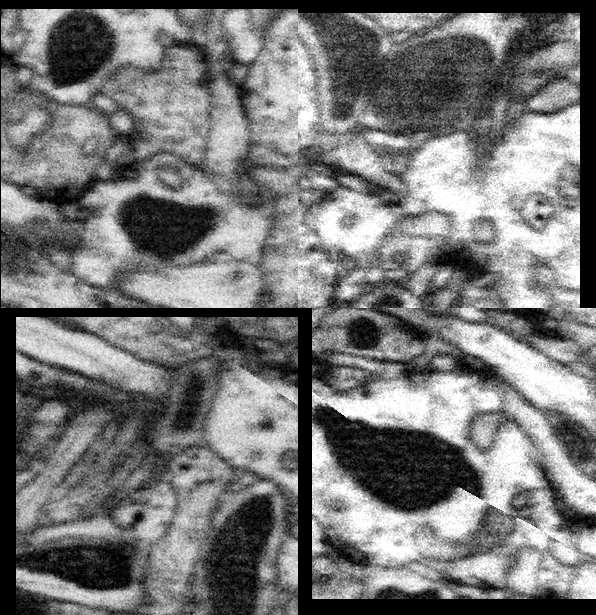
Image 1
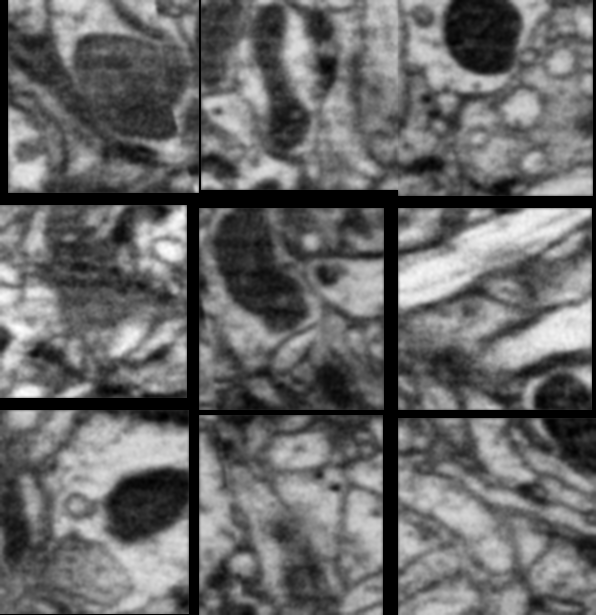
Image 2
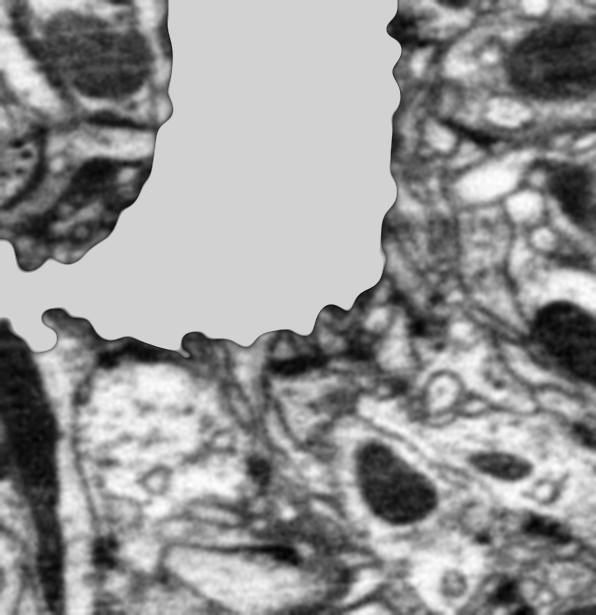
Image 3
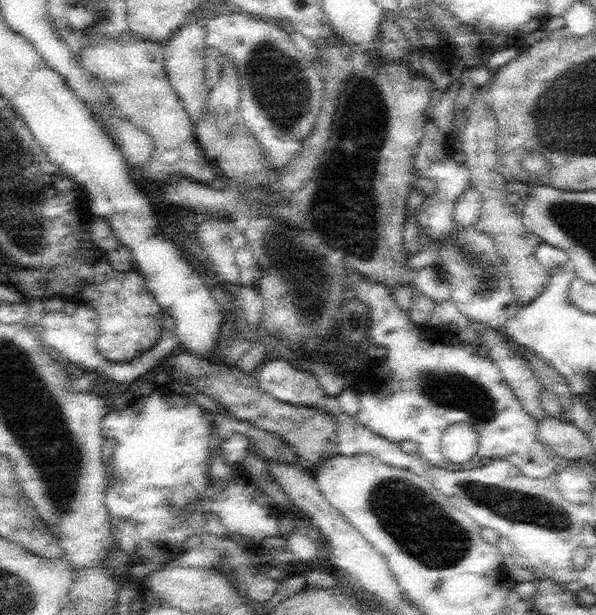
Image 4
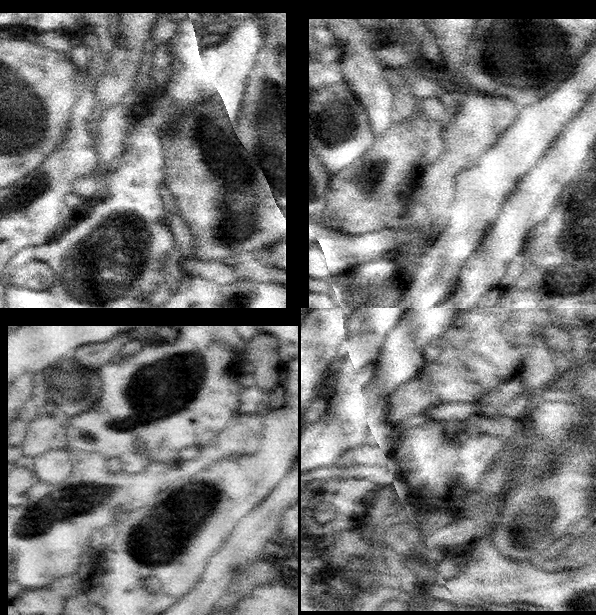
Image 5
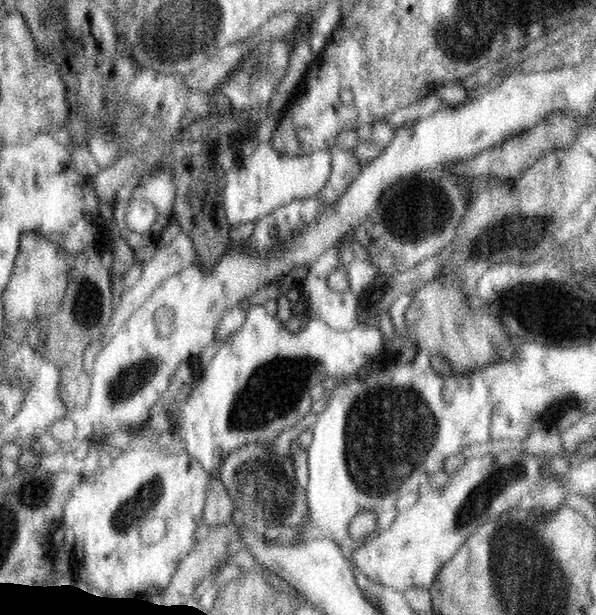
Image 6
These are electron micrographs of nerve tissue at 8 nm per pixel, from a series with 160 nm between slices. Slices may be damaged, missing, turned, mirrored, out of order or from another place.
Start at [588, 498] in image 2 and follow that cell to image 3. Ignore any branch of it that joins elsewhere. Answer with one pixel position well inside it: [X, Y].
[552, 399]

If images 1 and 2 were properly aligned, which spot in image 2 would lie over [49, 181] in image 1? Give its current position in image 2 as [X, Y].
[515, 170]

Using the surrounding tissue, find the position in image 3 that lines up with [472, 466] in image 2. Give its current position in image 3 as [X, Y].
[485, 396]

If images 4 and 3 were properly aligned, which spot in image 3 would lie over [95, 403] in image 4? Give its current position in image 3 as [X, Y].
[67, 364]

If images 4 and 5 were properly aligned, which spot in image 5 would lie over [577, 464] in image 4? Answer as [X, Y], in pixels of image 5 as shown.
[18, 465]

